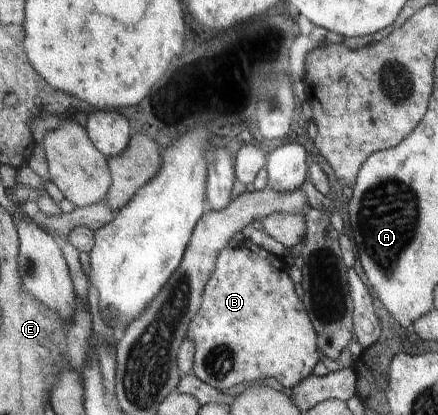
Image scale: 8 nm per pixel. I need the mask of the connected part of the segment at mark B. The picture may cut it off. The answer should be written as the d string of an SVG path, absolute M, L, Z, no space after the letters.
M234 240L230 242L217 259L217 269L205 287L201 310L189 325L187 338L196 346L194 374L216 391L230 389L246 381L260 382L266 377L274 377L283 387L294 389L309 378L320 361L321 351L317 331L302 298L296 295L294 283L288 271L272 267L250 247Z

